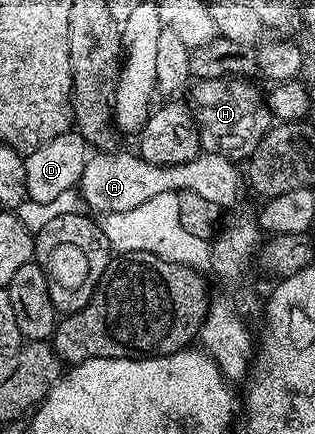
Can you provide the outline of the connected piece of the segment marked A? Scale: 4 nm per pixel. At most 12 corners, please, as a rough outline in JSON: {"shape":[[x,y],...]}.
{"shape":[[203,151],[176,165],[138,152],[88,156],[77,189],[99,215],[162,192],[239,197],[230,156]]}

